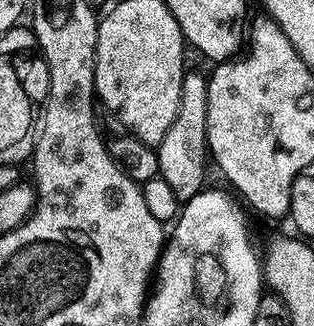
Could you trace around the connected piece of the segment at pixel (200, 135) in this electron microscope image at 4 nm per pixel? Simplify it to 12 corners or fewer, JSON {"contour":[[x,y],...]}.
{"contour":[[186,71],[179,118],[157,148],[182,202],[206,191],[206,73]]}

